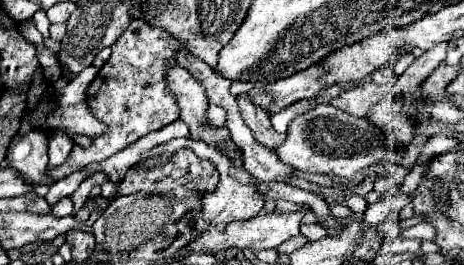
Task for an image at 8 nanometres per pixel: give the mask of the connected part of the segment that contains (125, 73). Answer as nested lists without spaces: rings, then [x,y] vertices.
[[[132,19],[128,29],[114,43],[110,59],[98,71],[86,93],[90,109],[94,109],[94,115],[100,121],[106,121],[110,125],[110,133],[106,133],[106,137],[94,137],[88,149],[74,145],[66,163],[50,169],[48,177],[52,177],[52,181],[58,181],[94,161],[104,161],[122,151],[126,145],[144,137],[146,133],[162,129],[164,125],[176,121],[180,117],[178,105],[174,97],[166,93],[166,83],[162,77],[162,69],[166,69],[170,61],[174,61],[174,41],[170,41],[170,35],[158,27],[148,25],[142,19]]]

